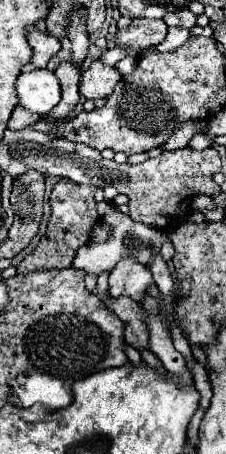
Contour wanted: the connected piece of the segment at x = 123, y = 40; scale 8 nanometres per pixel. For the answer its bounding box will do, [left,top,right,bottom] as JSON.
[116,20,168,56]

